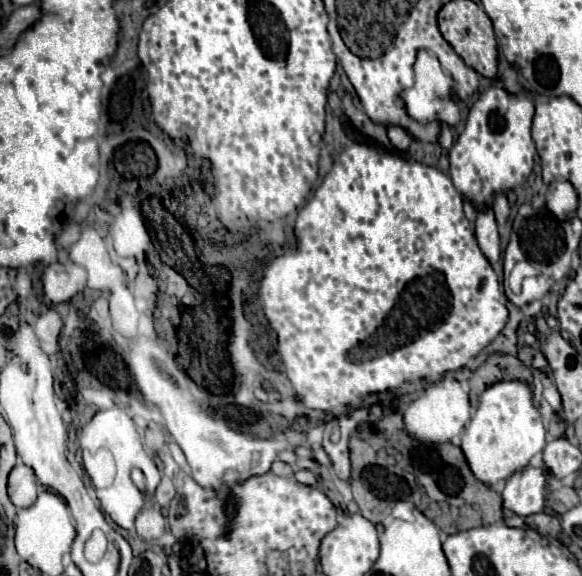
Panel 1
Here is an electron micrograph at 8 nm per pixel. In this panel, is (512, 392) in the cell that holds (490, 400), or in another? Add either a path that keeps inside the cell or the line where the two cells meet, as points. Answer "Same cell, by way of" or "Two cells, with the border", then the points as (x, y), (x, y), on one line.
Same cell, by way of (496, 394)

